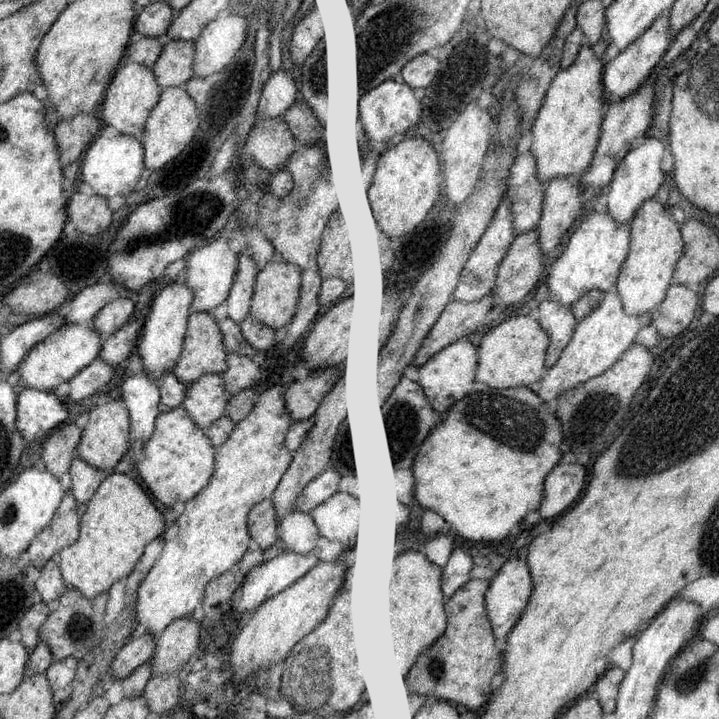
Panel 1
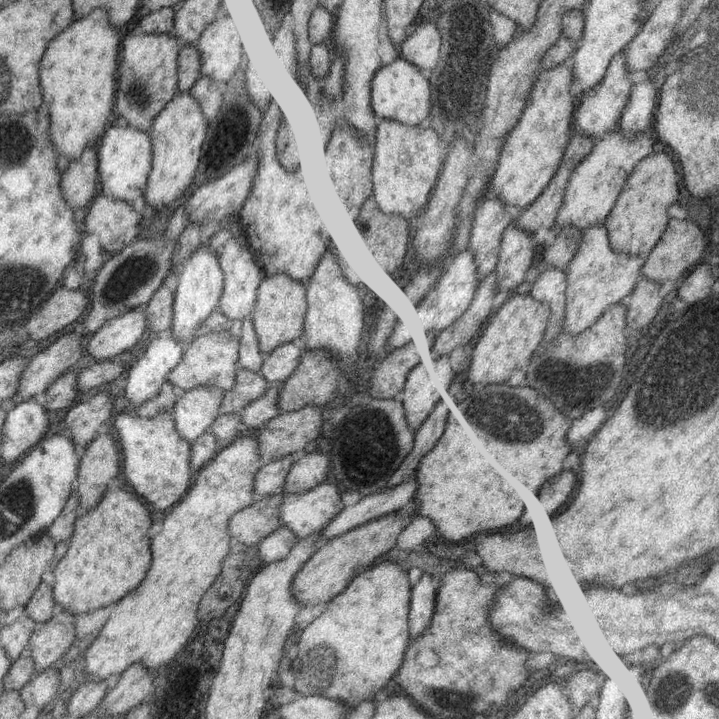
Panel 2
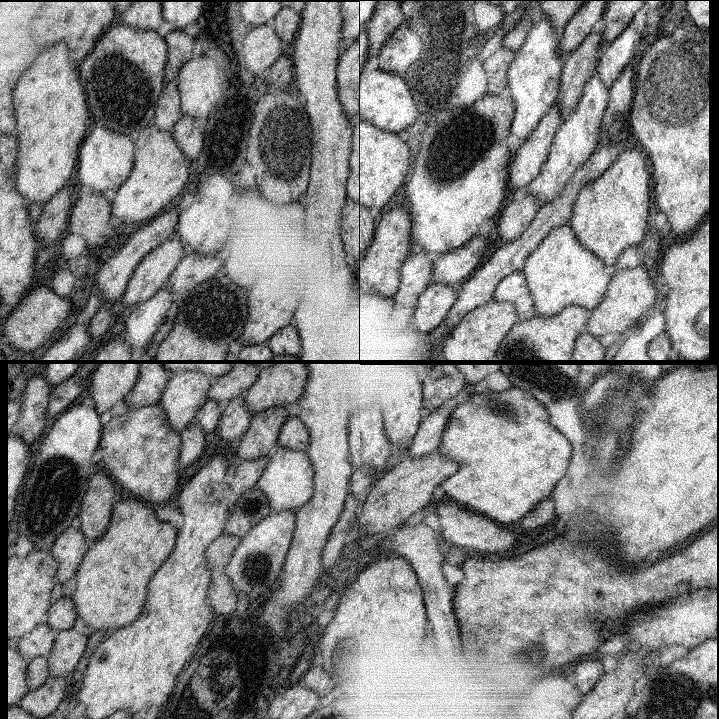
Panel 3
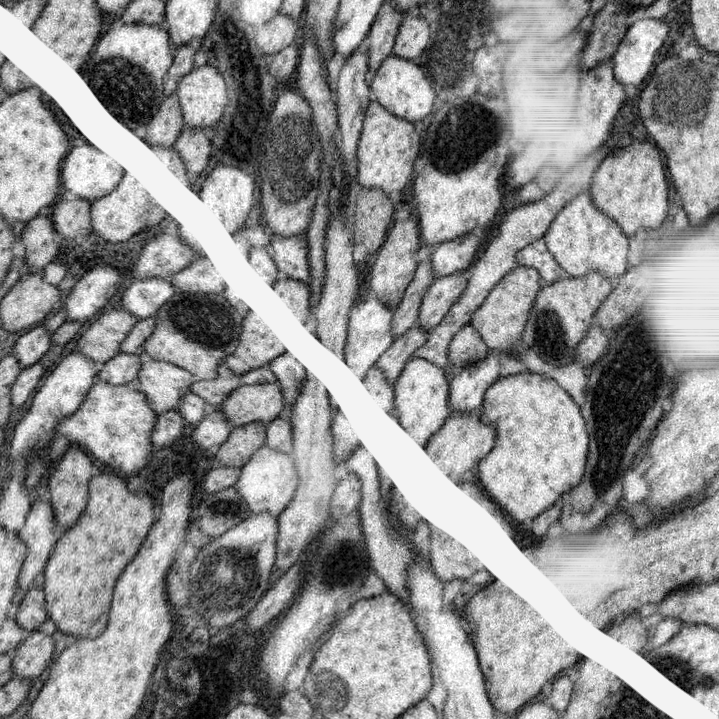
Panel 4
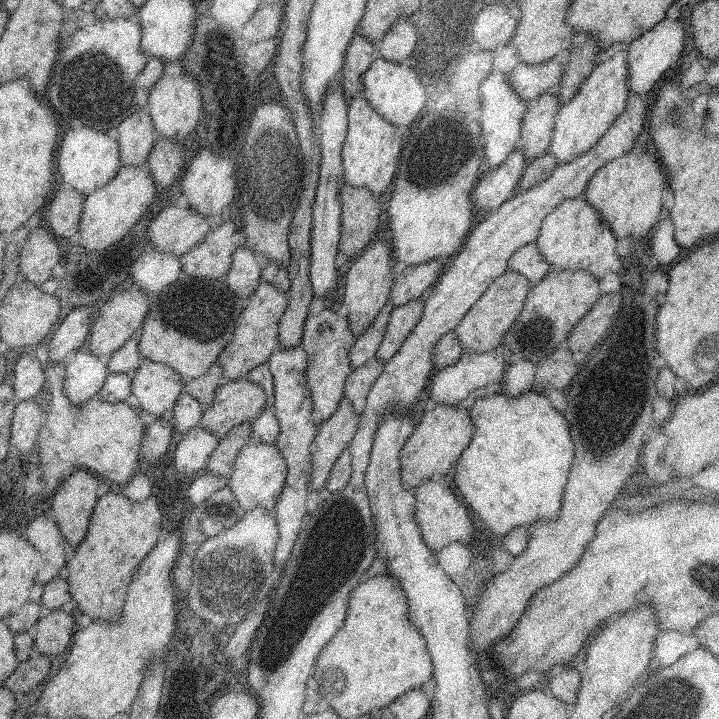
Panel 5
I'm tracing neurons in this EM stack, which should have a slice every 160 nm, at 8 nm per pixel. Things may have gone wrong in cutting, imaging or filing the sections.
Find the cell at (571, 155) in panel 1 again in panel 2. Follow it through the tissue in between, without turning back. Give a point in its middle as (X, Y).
(532, 156)

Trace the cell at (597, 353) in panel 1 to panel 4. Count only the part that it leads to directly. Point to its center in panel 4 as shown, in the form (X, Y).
(587, 240)

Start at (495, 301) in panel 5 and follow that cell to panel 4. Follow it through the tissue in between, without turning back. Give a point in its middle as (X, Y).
(500, 323)

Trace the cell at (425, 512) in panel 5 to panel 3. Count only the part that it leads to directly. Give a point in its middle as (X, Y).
(464, 529)

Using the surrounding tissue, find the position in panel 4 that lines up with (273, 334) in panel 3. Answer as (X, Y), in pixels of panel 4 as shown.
(276, 357)

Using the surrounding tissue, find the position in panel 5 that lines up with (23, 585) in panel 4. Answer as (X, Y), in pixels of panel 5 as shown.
(49, 573)

